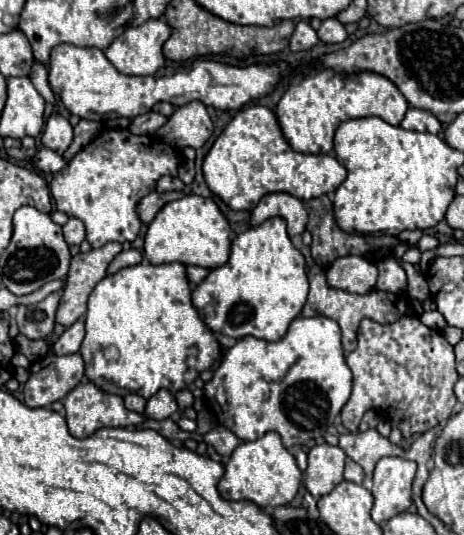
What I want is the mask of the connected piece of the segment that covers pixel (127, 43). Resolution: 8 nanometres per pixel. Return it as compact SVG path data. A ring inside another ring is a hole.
M158 18L140 26L128 26L106 48L106 58L122 74L156 74L164 66L162 46L170 36L170 26Z

